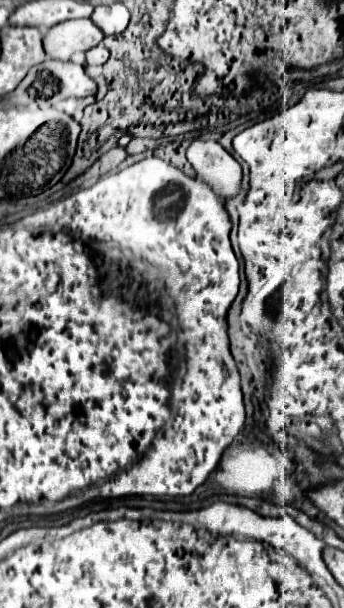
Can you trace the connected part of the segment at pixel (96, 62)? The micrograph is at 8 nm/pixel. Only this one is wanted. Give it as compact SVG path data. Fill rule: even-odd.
M98 44L86 52L86 62L88 62L88 66L102 66L108 60L108 56L110 56L108 48L104 44Z

